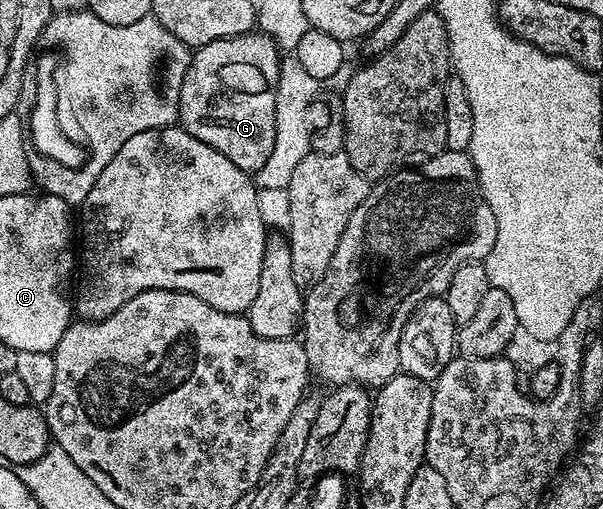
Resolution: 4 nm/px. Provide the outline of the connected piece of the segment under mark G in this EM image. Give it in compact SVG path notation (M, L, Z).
M253 32L199 47L180 89L179 125L190 136L222 152L239 170L255 172L270 160L276 135L276 81L281 51L270 36Z

